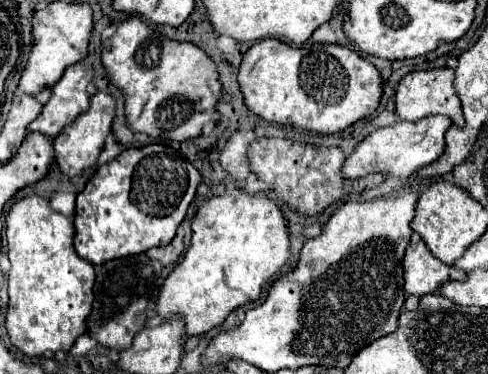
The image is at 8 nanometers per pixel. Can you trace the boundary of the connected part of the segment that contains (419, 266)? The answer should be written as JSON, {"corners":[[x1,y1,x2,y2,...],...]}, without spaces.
{"corners":[[412,233,412,241,404,255,404,289,410,295,436,293,446,281,464,281,468,275,456,267,438,261,422,241,418,233]]}

